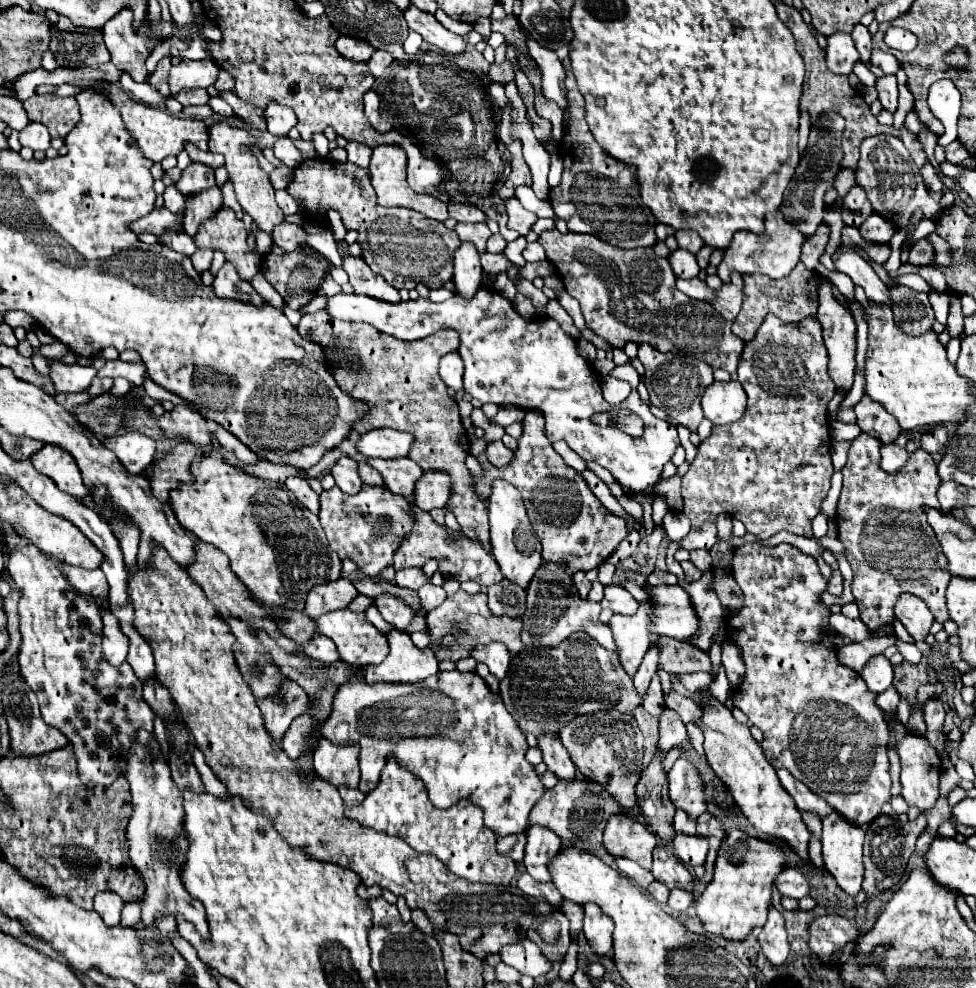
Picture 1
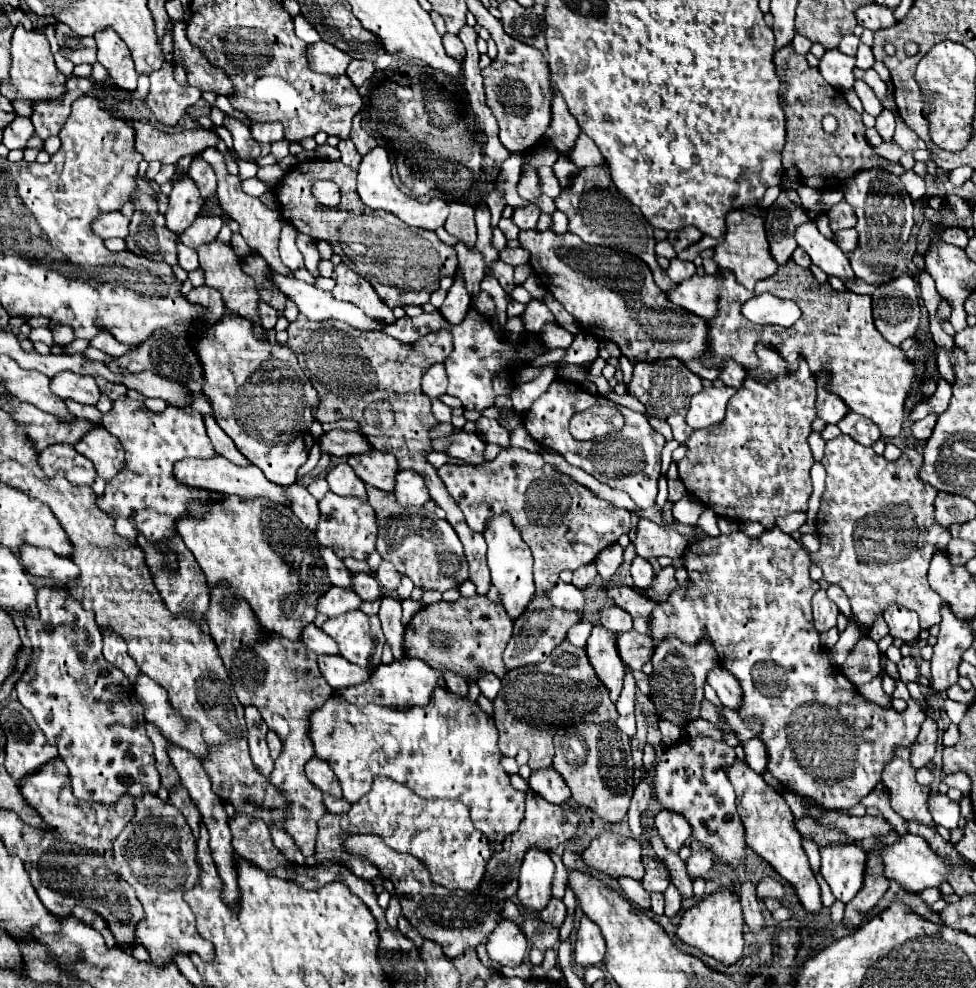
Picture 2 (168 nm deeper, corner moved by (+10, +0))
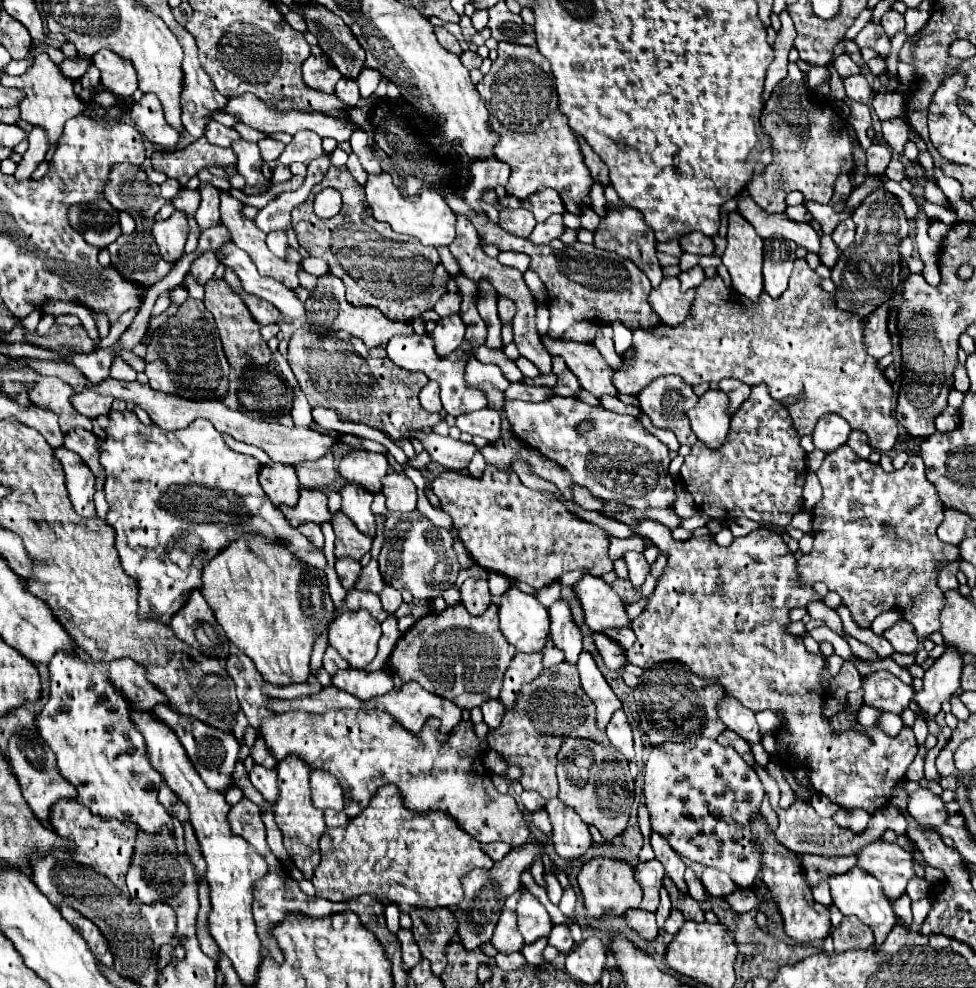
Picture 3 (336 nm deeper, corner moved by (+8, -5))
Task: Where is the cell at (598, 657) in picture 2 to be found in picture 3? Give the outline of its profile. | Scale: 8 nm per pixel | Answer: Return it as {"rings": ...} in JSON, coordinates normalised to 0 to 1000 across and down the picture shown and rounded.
{"rings":[[[600,659],[594,661],[592,681],[594,681],[594,693],[596,693],[598,701],[611,714],[611,734],[613,734],[613,738],[621,738],[623,730],[627,728],[627,722],[637,716],[635,707],[629,703],[629,699],[625,697],[625,693],[619,687],[619,683],[611,675],[607,663]]]}

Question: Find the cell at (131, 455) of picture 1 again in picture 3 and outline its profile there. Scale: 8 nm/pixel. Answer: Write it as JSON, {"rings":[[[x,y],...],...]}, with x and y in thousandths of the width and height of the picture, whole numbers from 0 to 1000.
{"rings":[[[74,434],[70,440],[68,440],[68,450],[66,450],[70,456],[78,459],[90,473],[92,477],[98,481],[98,496],[107,493],[107,473],[102,471],[102,456],[98,452],[98,442],[94,436],[88,436],[88,434]]]}

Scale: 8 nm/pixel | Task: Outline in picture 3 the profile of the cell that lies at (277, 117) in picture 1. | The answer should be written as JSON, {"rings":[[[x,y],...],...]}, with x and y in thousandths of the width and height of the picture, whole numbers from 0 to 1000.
{"rings":[[[268,141],[268,143],[264,143],[264,149],[266,149],[270,163],[283,163],[287,159],[287,155],[291,153],[291,145],[287,145],[283,141]]]}

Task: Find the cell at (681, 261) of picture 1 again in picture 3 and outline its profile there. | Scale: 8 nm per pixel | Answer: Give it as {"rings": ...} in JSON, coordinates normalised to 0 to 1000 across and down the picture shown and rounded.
{"rings":[[[713,268],[713,270],[709,270],[707,274],[697,276],[697,284],[699,284],[699,290],[697,290],[697,293],[701,293],[701,295],[705,295],[705,293],[713,293],[713,290],[719,288],[721,282],[723,282],[721,272],[719,272],[717,268]]]}

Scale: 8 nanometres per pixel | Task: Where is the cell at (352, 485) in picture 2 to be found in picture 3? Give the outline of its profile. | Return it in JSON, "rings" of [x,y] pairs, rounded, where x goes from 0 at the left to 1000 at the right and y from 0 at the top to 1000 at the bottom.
{"rings":[[[355,491],[350,497],[350,517],[357,525],[375,541],[385,544],[385,527],[379,517],[381,501],[373,499],[373,495],[365,495],[365,491]]]}

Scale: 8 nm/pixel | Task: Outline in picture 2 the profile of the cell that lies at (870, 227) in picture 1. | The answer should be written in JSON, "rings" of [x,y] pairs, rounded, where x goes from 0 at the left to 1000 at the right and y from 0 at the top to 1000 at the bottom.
{"rings":[[[869,231],[869,233],[859,233],[857,235],[857,247],[869,257],[875,255],[879,251],[879,233],[877,231]]]}

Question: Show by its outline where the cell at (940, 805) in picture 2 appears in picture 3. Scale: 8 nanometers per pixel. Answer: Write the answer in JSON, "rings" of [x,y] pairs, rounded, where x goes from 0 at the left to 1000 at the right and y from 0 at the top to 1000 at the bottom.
{"rings":[[[941,799],[932,805],[930,823],[947,837],[961,837],[969,833],[967,811],[951,799]]]}

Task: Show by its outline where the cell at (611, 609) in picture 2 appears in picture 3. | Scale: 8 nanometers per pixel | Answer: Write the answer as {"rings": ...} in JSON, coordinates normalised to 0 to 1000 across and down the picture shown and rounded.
{"rings":[[[635,635],[635,637],[623,637],[623,641],[621,641],[627,649],[631,649],[639,659],[648,653],[648,649],[650,649],[650,641],[648,641],[648,637],[645,635]]]}

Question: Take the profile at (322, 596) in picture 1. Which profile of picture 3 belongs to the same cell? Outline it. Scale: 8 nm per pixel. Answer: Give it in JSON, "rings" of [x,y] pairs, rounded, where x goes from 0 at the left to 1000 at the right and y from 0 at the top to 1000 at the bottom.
{"rings":[[[359,598],[355,602],[355,608],[352,608],[355,616],[377,616],[379,622],[385,627],[385,629],[393,629],[398,624],[398,620],[393,618],[391,610],[389,610],[389,604],[385,600],[379,600],[379,598]]]}

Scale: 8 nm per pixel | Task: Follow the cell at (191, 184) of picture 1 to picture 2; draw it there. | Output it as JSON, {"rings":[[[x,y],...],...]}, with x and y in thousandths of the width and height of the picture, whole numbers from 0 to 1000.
{"rings":[[[186,178],[184,182],[178,182],[176,194],[174,194],[174,209],[170,213],[170,229],[176,235],[186,235],[186,231],[193,231],[199,225],[199,219],[205,215],[209,202],[205,198],[203,188],[195,178]]]}

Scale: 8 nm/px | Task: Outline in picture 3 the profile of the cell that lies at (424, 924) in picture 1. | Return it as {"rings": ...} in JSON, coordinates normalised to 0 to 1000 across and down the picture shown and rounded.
{"rings":[[[410,940],[410,942],[406,944],[406,948],[408,948],[410,956],[412,956],[412,981],[414,981],[414,983],[420,983],[420,981],[422,981],[424,977],[428,977],[430,971],[432,971],[432,969],[430,969],[430,963],[428,963],[428,956],[426,956],[422,944],[416,942],[416,940]]]}

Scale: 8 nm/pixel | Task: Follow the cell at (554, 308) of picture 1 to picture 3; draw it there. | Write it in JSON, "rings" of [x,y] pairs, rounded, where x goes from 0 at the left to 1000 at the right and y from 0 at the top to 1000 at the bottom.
{"rings":[[[568,361],[568,376],[566,378],[572,382],[572,386],[568,390],[568,398],[570,400],[574,400],[574,402],[588,402],[590,398],[596,396],[592,384],[580,371],[580,367],[578,367],[576,361]]]}

